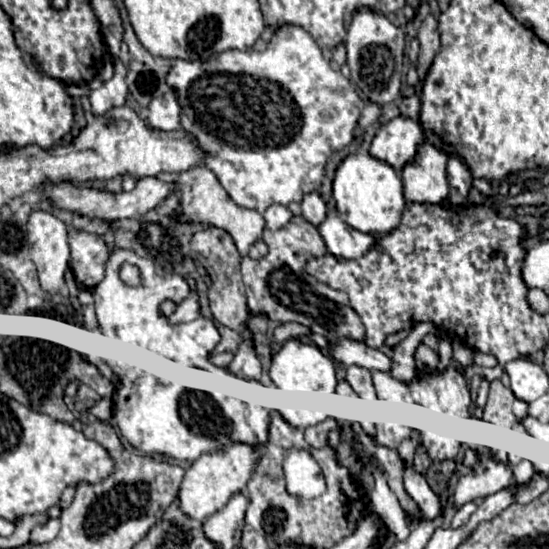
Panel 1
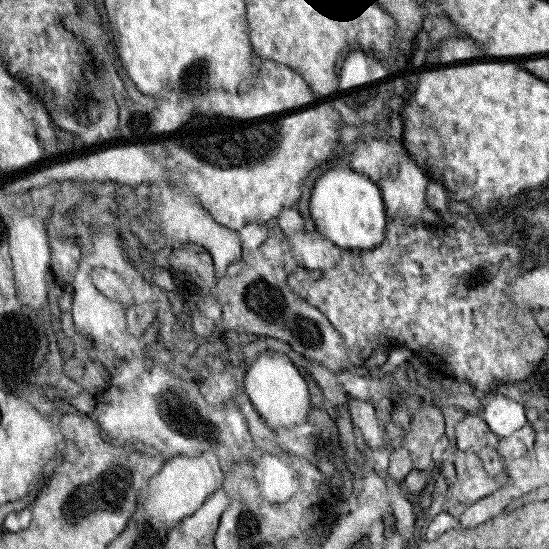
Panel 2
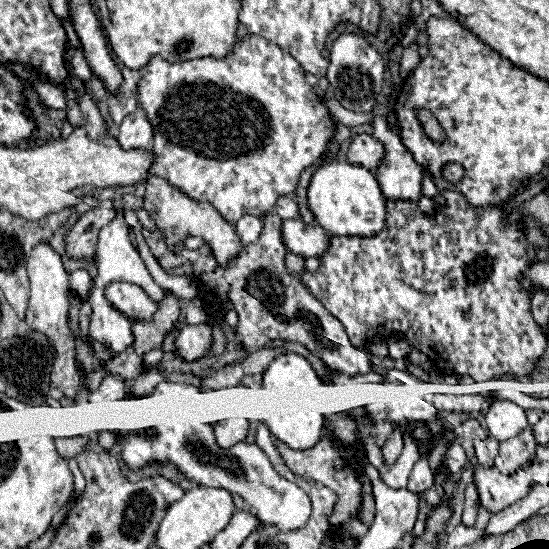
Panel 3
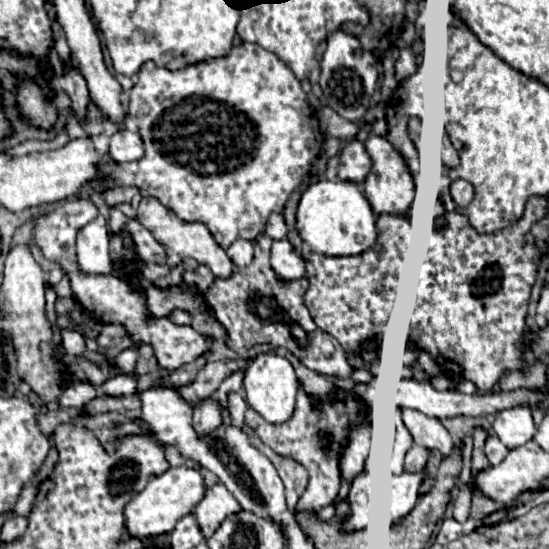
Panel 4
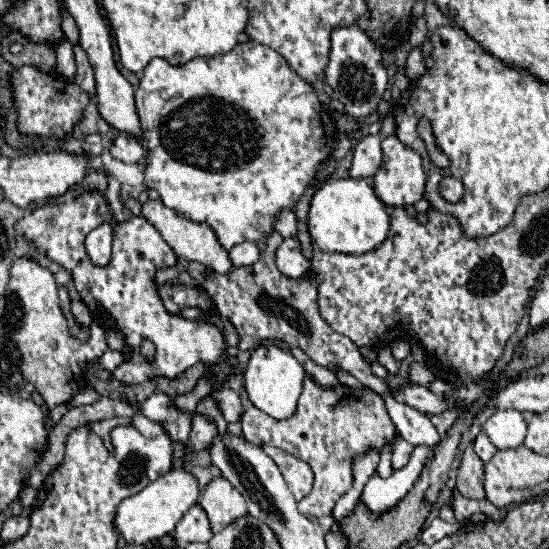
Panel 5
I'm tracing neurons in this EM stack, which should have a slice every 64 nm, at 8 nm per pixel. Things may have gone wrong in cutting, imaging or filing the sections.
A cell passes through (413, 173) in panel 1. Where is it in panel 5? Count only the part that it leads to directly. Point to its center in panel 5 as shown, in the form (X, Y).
(400, 181)

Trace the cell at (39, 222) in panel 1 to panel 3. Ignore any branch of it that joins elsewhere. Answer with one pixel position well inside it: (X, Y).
(49, 302)

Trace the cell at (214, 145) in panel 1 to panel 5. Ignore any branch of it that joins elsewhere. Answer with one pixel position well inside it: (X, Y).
(240, 138)

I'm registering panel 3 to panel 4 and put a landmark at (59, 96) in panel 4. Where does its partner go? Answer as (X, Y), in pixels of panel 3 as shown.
(65, 94)

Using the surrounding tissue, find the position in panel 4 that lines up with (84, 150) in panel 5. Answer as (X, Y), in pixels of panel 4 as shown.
(75, 149)

